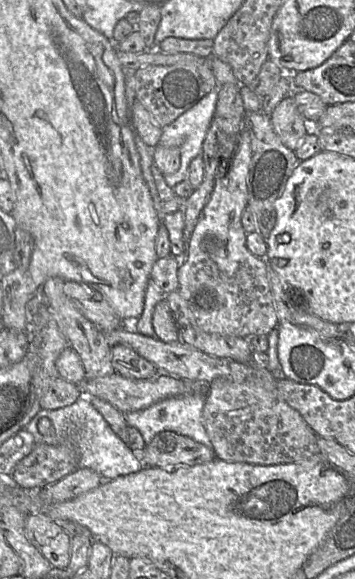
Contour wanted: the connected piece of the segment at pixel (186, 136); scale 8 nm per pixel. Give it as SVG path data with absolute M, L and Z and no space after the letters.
M218 88L202 97L193 107L162 129L159 145L180 150L180 167L170 175L163 175L167 185L173 187L186 180L191 161L202 154L203 143L215 116Z

